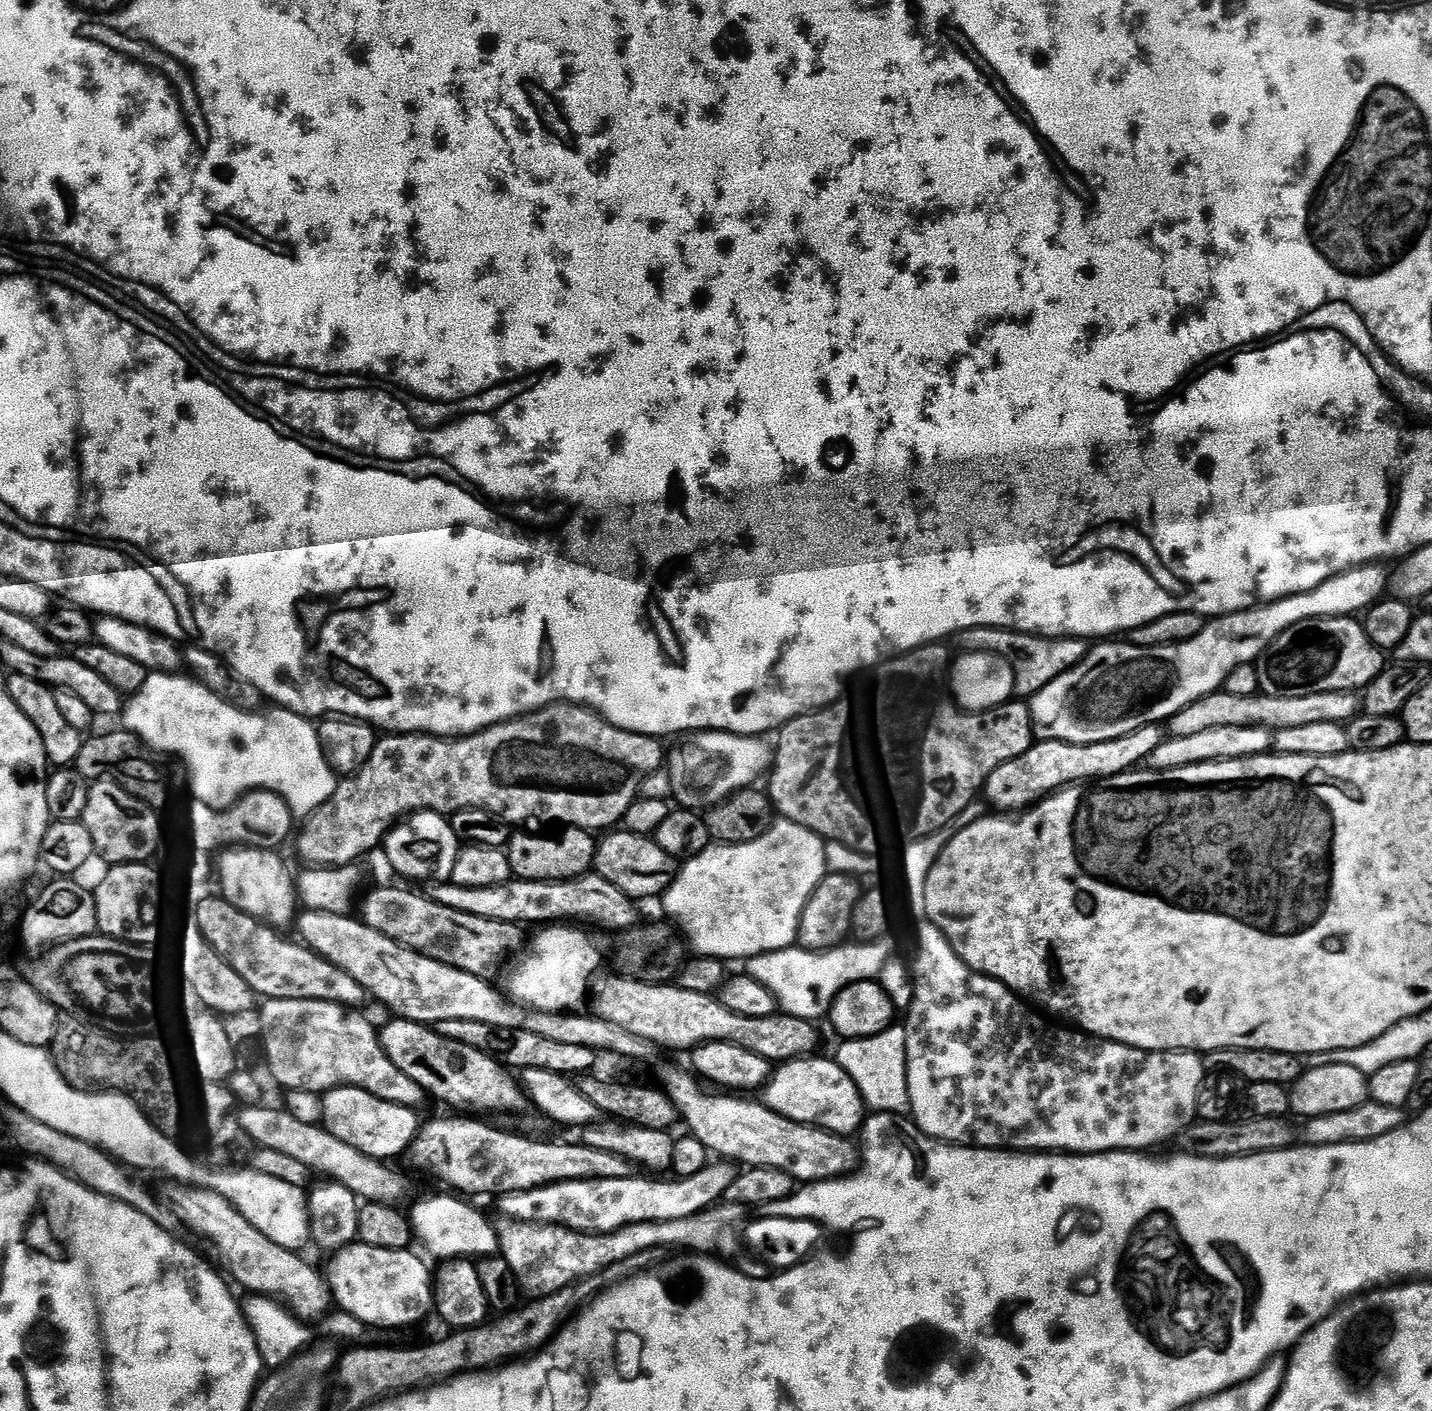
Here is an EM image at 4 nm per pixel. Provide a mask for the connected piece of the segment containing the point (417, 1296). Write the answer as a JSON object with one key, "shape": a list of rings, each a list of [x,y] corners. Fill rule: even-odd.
{"shape":[[[361,1243],[347,1253],[348,1288],[346,1294],[352,1303],[352,1314],[357,1321],[373,1324],[376,1328],[412,1328],[420,1324],[432,1312],[436,1304],[436,1292],[432,1289],[432,1272],[428,1264],[412,1250],[375,1248]]]}

